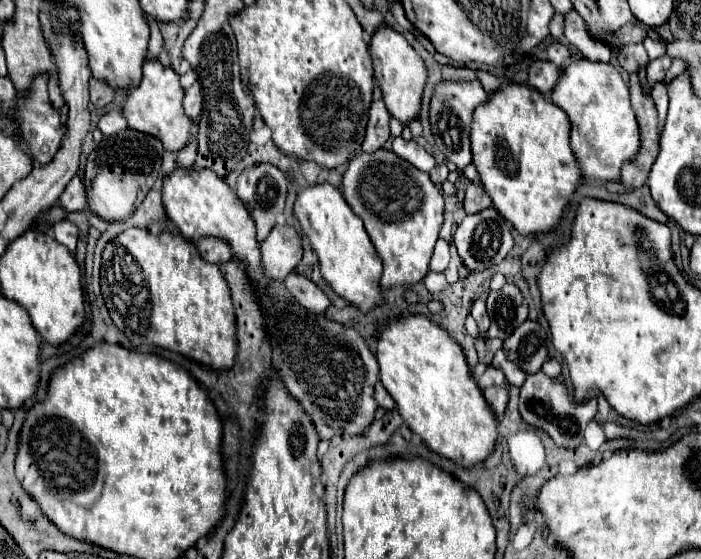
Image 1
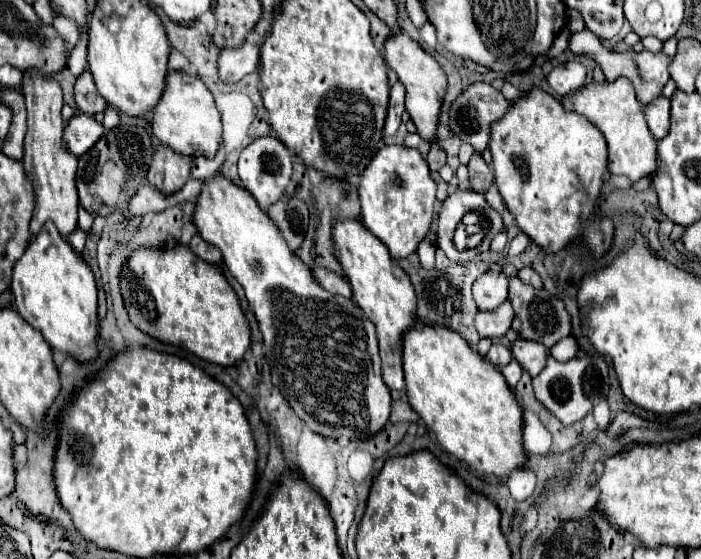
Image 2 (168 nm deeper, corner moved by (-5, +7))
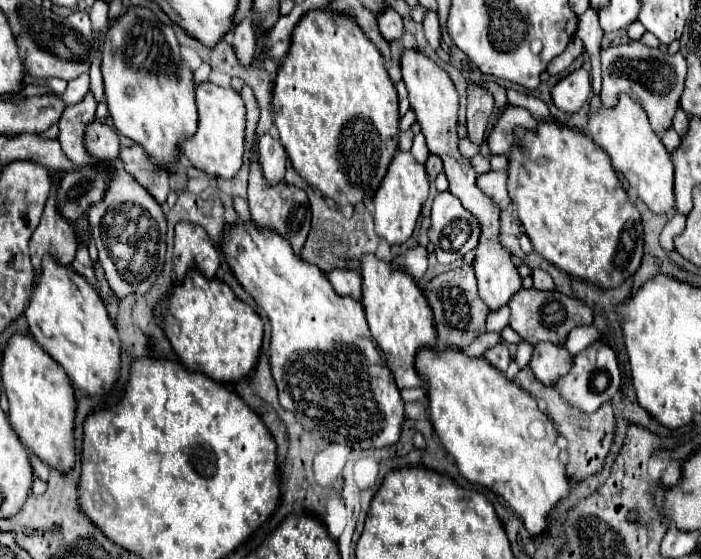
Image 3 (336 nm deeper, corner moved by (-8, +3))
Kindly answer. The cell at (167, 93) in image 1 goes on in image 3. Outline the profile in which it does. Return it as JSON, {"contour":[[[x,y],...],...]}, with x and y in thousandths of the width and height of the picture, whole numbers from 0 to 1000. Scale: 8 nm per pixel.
{"contour":[[[284,148],[278,156],[278,184],[284,202],[281,234],[255,259],[258,277],[284,306],[330,320],[338,313],[347,292],[347,252],[350,252],[350,199],[347,177],[332,159],[318,159],[307,148]]]}

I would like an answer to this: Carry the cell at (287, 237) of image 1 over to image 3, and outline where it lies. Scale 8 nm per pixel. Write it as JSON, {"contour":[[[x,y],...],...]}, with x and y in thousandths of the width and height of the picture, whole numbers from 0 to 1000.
{"contour":[[[358,277],[358,302],[355,302],[355,374],[361,385],[361,395],[369,399],[372,406],[389,406],[395,417],[401,417],[418,442],[418,449],[427,456],[438,417],[441,417],[441,403],[444,403],[444,370],[441,370],[441,356],[435,349],[435,342],[415,335],[415,331],[392,331],[392,338],[381,338],[381,331],[375,331],[375,317],[369,317],[369,292],[367,281]]]}

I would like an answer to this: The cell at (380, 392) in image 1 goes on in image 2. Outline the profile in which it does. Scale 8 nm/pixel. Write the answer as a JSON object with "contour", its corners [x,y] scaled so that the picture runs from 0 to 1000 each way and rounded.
{"contour":[[[508,392],[482,395],[476,403],[476,435],[482,442],[482,467],[502,506],[502,535],[536,585],[548,682],[556,696],[571,699],[576,696],[573,603],[593,578],[593,524],[588,517],[585,496],[559,467],[551,438],[525,417],[525,410],[519,410],[519,403]]]}

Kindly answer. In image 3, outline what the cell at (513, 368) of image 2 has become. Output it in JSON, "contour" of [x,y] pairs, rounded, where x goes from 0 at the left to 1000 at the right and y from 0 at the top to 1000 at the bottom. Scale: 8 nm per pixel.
{"contour":[[[740,614],[738,621],[738,635],[735,635],[735,649],[740,653],[740,660],[746,660],[757,642],[757,617],[755,614]]]}

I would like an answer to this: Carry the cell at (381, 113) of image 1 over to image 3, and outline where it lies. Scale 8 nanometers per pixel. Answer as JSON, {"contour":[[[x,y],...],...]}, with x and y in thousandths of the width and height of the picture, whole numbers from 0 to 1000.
{"contour":[[[569,145],[563,156],[566,156],[566,166],[569,166],[569,209],[575,209],[575,206],[583,199],[581,159],[578,159],[578,148],[575,148],[575,145]]]}

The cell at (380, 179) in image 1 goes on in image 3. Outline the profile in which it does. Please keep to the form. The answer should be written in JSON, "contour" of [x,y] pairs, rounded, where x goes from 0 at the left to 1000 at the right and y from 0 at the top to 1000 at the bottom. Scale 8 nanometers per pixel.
{"contour":[[[566,270],[561,288],[555,292],[552,313],[546,317],[544,331],[538,335],[538,342],[532,349],[535,417],[544,428],[549,428],[558,442],[581,435],[581,428],[592,413],[592,403],[601,385],[601,370],[609,360],[609,349],[612,349],[612,317],[606,309],[606,299],[601,292],[595,292],[583,270]]]}

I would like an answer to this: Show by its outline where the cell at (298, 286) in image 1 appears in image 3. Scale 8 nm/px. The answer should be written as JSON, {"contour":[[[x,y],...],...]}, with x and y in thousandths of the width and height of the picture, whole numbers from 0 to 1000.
{"contour":[[[478,481],[466,492],[469,506],[484,528],[495,528],[504,535],[515,535],[515,488],[501,481]]]}

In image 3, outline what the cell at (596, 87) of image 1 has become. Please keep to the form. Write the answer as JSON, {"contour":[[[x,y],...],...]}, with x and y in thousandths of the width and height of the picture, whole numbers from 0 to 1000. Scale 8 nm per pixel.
{"contour":[[[883,170],[880,188],[840,199],[840,242],[869,274],[874,299],[892,313],[897,331],[929,377],[951,381],[960,374],[960,295],[954,270],[946,263],[940,242],[929,234],[923,206],[912,184],[897,170]]]}

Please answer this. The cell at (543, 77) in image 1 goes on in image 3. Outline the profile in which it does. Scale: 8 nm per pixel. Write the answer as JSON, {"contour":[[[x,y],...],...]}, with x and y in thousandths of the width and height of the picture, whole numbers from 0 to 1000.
{"contour":[[[829,120],[820,123],[817,131],[812,131],[809,138],[803,138],[789,159],[786,159],[786,174],[789,184],[812,202],[820,202],[829,195],[829,188],[837,184],[843,166],[843,141],[840,131]]]}

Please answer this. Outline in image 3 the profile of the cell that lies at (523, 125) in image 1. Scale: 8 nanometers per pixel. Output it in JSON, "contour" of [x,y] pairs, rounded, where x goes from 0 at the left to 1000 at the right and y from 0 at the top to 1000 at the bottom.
{"contour":[[[792,213],[769,216],[763,234],[738,231],[726,274],[723,338],[763,449],[806,488],[852,506],[854,513],[880,513],[912,478],[917,460],[914,385],[886,335],[866,274],[835,238]]]}

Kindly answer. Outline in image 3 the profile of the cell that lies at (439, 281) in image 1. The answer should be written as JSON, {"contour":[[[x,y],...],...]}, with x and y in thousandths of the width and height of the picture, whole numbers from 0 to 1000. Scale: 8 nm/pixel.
{"contour":[[[595,438],[592,445],[583,445],[581,453],[561,463],[561,478],[569,478],[589,492],[592,499],[601,499],[609,485],[609,445]]]}

